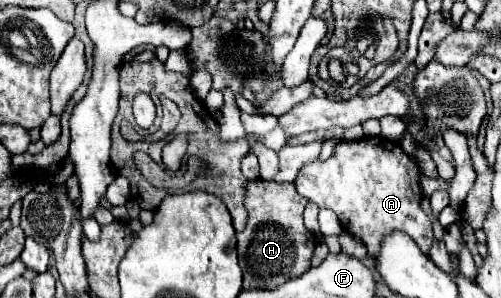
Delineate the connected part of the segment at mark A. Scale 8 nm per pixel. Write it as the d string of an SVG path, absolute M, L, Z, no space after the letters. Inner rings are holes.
M364 137L338 143L332 157L326 161L316 159L306 163L298 171L294 185L302 197L314 201L318 207L332 209L342 227L356 239L362 239L368 255L376 255L380 239L392 231L408 233L418 247L428 253L434 235L432 223L420 207L420 175L416 161L406 155L398 143L392 143L386 137Z

